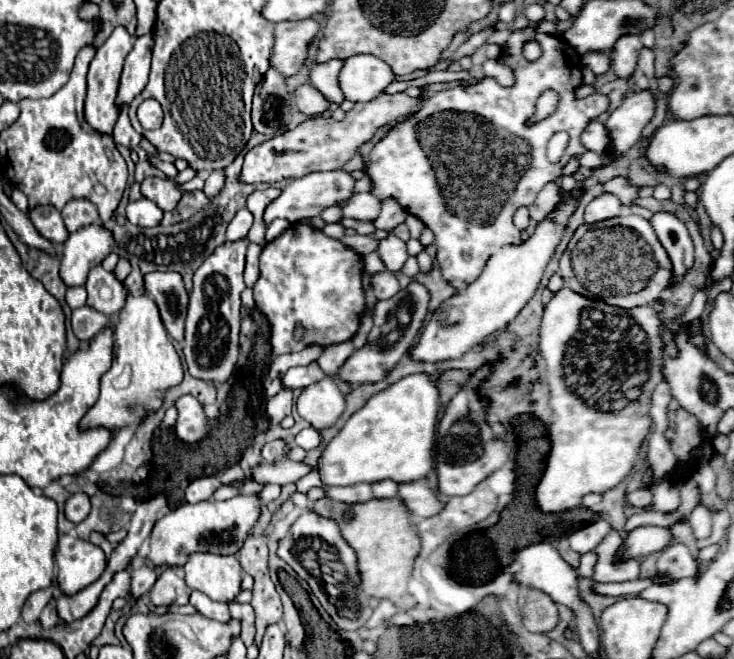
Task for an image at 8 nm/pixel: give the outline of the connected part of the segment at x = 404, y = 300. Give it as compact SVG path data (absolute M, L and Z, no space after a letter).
M412 281L406 289L400 289L394 297L386 301L376 301L372 309L374 327L368 335L368 341L342 365L340 377L348 383L374 383L374 381L384 379L386 373L398 363L398 359L406 355L414 337L422 329L428 303L430 303L430 291L418 281Z

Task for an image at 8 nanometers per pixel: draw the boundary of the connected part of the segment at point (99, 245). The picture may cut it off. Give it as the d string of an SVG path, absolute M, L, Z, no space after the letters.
M92 223L80 231L70 233L62 249L60 275L68 287L84 285L88 271L100 265L114 247L114 235L110 229Z

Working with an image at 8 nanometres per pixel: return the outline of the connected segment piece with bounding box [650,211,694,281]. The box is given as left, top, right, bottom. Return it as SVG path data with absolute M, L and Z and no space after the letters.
M666 211L654 213L650 223L652 223L662 247L666 249L666 253L672 259L676 281L680 281L694 263L694 245L692 245L686 225L676 215L666 213Z

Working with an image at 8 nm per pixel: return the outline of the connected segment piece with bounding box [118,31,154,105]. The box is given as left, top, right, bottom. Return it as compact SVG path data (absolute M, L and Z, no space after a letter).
M146 33L136 37L134 49L130 51L122 79L120 79L120 89L118 89L118 105L130 103L148 83L148 73L150 73L150 55L152 55L152 43L154 43L154 33Z

